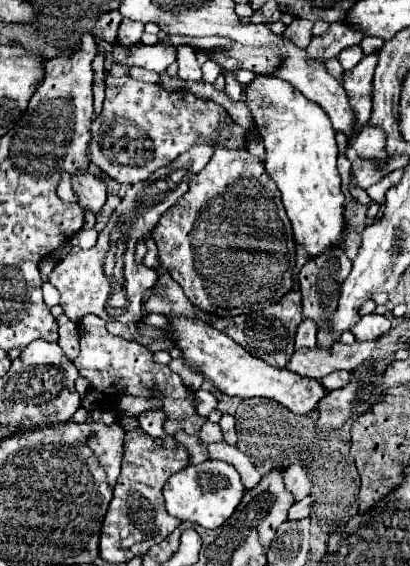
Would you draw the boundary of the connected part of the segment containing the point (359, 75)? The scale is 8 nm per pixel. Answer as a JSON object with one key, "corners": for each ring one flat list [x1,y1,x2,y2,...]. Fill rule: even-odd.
{"corners":[[379,50,363,56,363,60,345,72,345,92,349,94,349,102,353,110,357,110,357,122,369,122,371,116,371,100,373,100,373,74,377,68]]}

